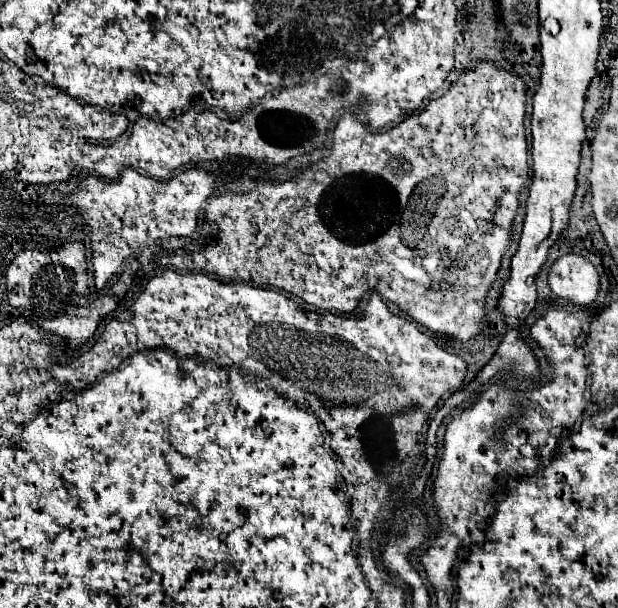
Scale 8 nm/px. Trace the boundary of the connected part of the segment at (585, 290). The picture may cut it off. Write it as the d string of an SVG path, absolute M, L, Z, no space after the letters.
M578 254L560 256L550 268L548 284L554 294L578 306L594 302L600 286L594 264Z

